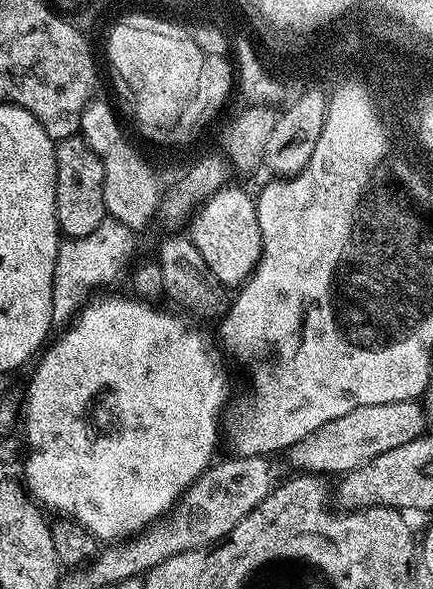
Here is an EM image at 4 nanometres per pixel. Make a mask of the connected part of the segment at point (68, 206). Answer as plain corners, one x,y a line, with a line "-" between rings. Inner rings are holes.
80,135
56,142
55,148
57,151
57,194
55,195
57,228
69,239
91,235
97,227
106,224
107,221
105,200
103,199
103,163
99,159
99,155
95,155
93,148

